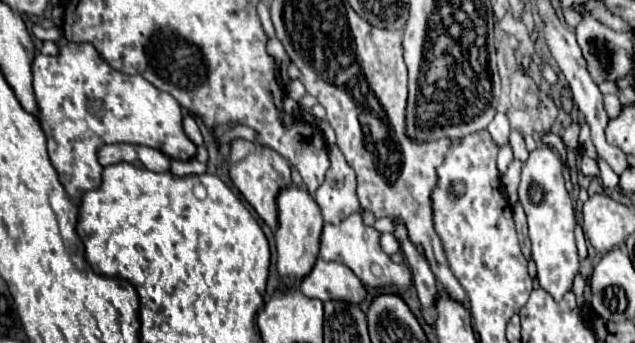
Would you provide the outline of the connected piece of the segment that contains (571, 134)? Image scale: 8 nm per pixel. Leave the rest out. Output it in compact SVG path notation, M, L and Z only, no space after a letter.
M572 122L572 124L566 128L562 140L564 140L564 144L566 144L568 150L576 150L576 148L578 148L578 132L580 132L580 124L578 124L578 122Z

